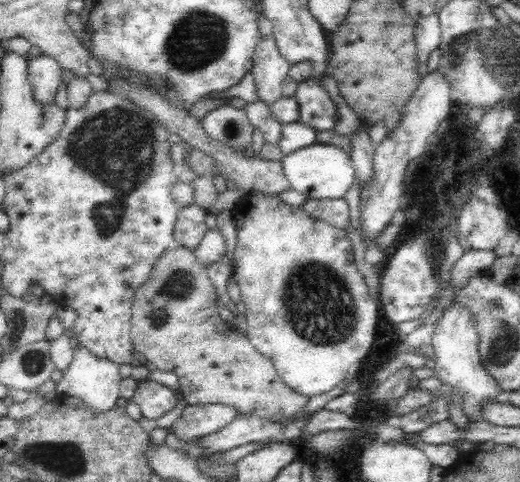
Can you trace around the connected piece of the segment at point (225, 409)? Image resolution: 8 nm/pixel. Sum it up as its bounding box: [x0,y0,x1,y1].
[170,403,241,442]

